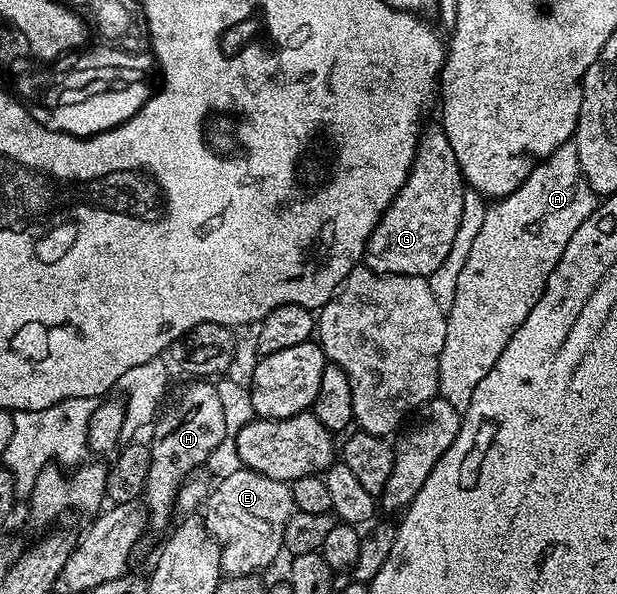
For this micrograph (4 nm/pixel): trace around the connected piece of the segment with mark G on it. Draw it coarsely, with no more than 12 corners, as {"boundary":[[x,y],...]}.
{"boundary":[[446,133],[412,168],[364,254],[374,273],[429,278],[452,251],[467,183]]}

